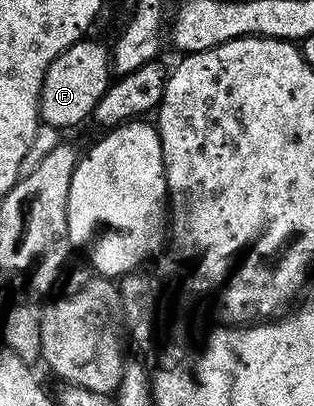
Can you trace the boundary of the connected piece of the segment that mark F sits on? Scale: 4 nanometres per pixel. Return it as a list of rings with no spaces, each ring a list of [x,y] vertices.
[[[84,37],[78,43],[69,45],[55,60],[45,69],[41,89],[39,90],[39,117],[46,126],[56,129],[63,127],[75,127],[92,118],[97,101],[106,93],[109,84],[112,82],[111,57],[106,46],[102,47],[92,37]]]

